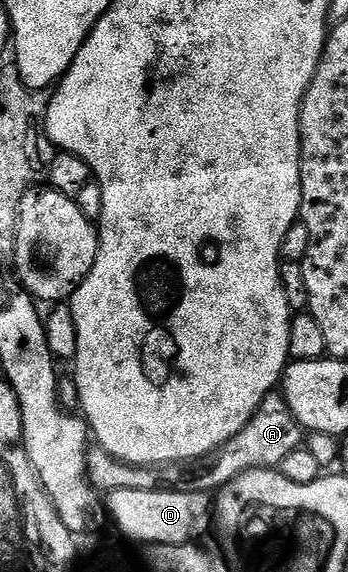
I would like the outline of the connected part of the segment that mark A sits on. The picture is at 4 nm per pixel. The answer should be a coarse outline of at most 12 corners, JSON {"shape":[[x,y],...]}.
{"shape":[[268,391],[235,437],[173,475],[216,493],[244,471],[280,468],[303,428]]}

